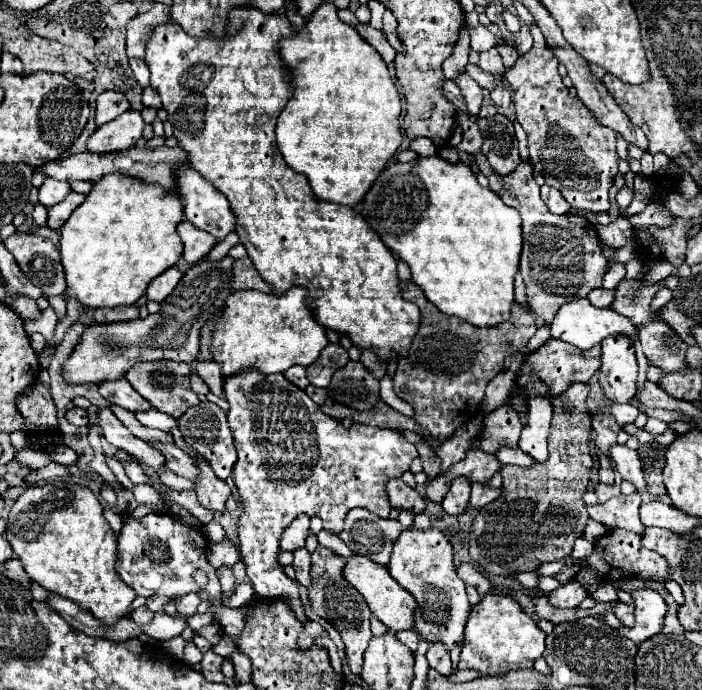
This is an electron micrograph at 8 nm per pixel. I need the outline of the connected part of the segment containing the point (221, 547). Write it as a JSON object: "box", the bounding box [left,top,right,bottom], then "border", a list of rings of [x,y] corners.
{"box":[208,542,238,566],"border":[[[232,542],[224,544],[210,544],[208,546],[208,560],[212,566],[234,566],[238,560],[238,550]]]}

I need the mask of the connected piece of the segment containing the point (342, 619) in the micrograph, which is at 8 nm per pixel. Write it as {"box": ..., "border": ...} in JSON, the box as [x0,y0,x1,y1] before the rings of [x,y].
{"box":[308,546,372,674],"border":[[[318,546],[318,550],[312,552],[312,584],[308,586],[308,602],[312,606],[312,610],[328,620],[342,636],[344,644],[346,644],[346,656],[348,656],[348,664],[350,670],[354,674],[360,674],[362,670],[362,656],[368,648],[368,642],[372,638],[370,632],[370,608],[364,600],[364,596],[360,596],[360,592],[356,588],[352,588],[348,584],[348,580],[344,578],[344,558],[334,554],[332,550]]]}

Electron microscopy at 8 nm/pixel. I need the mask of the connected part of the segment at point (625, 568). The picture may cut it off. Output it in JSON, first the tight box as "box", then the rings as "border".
{"box":[556,530,672,584],"border":[[[612,530],[612,534],[602,536],[596,544],[590,556],[576,560],[574,564],[568,564],[560,570],[560,574],[556,574],[556,580],[560,580],[562,584],[568,584],[572,580],[576,580],[578,572],[582,568],[592,568],[596,574],[600,574],[600,580],[608,580],[608,582],[618,582],[622,578],[632,578],[632,576],[640,576],[644,580],[656,580],[656,582],[668,582],[668,576],[672,572],[672,568],[668,566],[666,558],[656,554],[654,550],[648,550],[642,546],[642,536],[636,532],[628,532],[628,530]]]}

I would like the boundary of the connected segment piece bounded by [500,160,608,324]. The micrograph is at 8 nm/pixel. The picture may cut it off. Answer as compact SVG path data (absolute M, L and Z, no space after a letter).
M520 162L514 172L508 174L508 188L500 190L504 204L514 206L522 218L524 250L520 256L520 274L526 284L528 302L532 312L550 324L558 308L570 298L588 296L592 288L602 286L602 276L608 270L608 262L602 256L594 226L578 214L552 214L540 198L540 188L534 182L532 166Z

